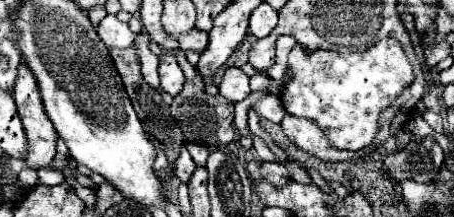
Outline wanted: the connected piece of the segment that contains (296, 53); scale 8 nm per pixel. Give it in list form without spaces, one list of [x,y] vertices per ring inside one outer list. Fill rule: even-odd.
[[[392,37],[354,53],[306,53],[302,45],[294,45],[288,55],[288,69],[292,71],[292,79],[284,83],[280,93],[284,109],[296,117],[316,119],[330,145],[346,151],[360,151],[372,143],[378,133],[380,115],[416,77],[400,41]]]

